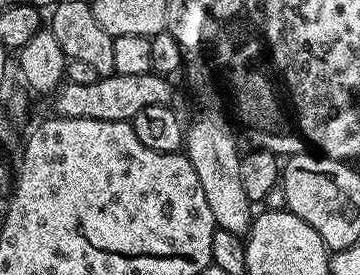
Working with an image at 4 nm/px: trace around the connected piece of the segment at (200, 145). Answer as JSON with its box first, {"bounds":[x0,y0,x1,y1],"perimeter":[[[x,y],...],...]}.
{"bounds":[184,114,252,236],"perimeter":[[[209,114],[198,115],[191,123],[185,124],[184,154],[190,160],[192,169],[196,169],[196,177],[200,177],[200,189],[204,189],[204,197],[212,208],[215,228],[245,236],[252,222],[252,200],[248,193],[244,193],[244,185],[240,181],[242,155],[238,151],[233,133],[230,132],[231,124],[226,116]]]}

